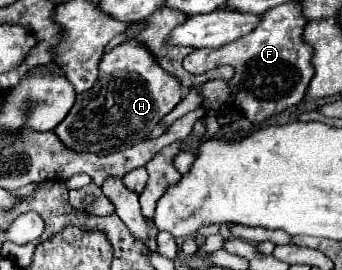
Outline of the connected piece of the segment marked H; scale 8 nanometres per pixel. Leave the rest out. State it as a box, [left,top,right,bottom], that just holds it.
[56,40,182,154]

